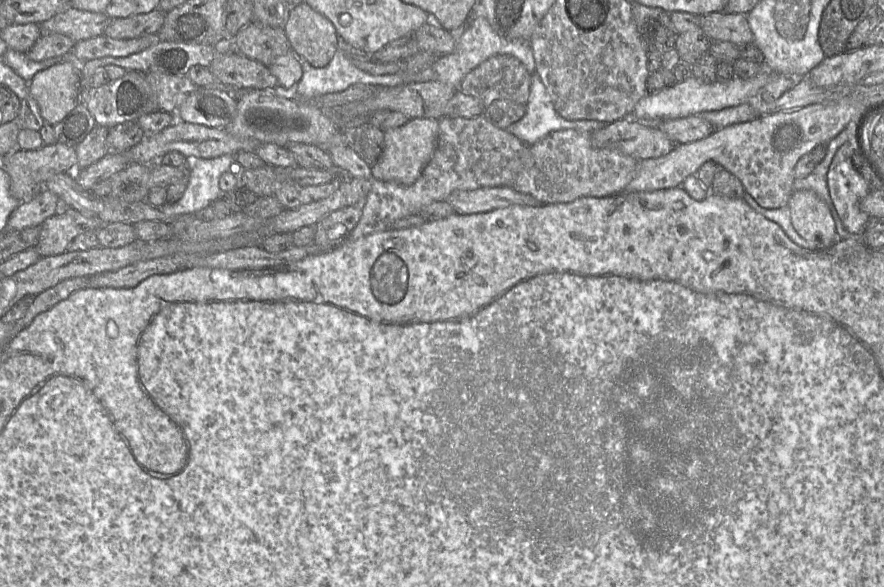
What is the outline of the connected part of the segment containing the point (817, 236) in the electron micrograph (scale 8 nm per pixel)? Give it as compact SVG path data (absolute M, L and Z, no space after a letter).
M805 189L794 191L788 201L787 206L790 209L793 228L803 239L814 244L814 248L826 248L835 243L836 229L830 207L826 202L820 199L815 192Z

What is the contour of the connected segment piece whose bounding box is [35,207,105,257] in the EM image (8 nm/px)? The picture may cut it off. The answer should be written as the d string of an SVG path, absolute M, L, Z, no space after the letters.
M62 207L57 214L47 218L40 225L39 241L35 249L40 257L62 254L78 235L89 230L100 230L103 226L105 224L97 218L86 217L73 208Z

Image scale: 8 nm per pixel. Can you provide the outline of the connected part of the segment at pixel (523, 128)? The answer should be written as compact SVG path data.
M534 72L531 77L526 113L520 120L511 124L506 131L530 146L558 130L574 129L591 133L606 125L596 120L570 121L562 118L556 112L539 75Z

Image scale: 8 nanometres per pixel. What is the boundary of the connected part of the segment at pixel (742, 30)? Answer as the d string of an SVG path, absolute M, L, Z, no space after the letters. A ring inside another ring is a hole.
M717 12L700 17L699 27L712 41L728 41L736 46L754 42L745 14Z

